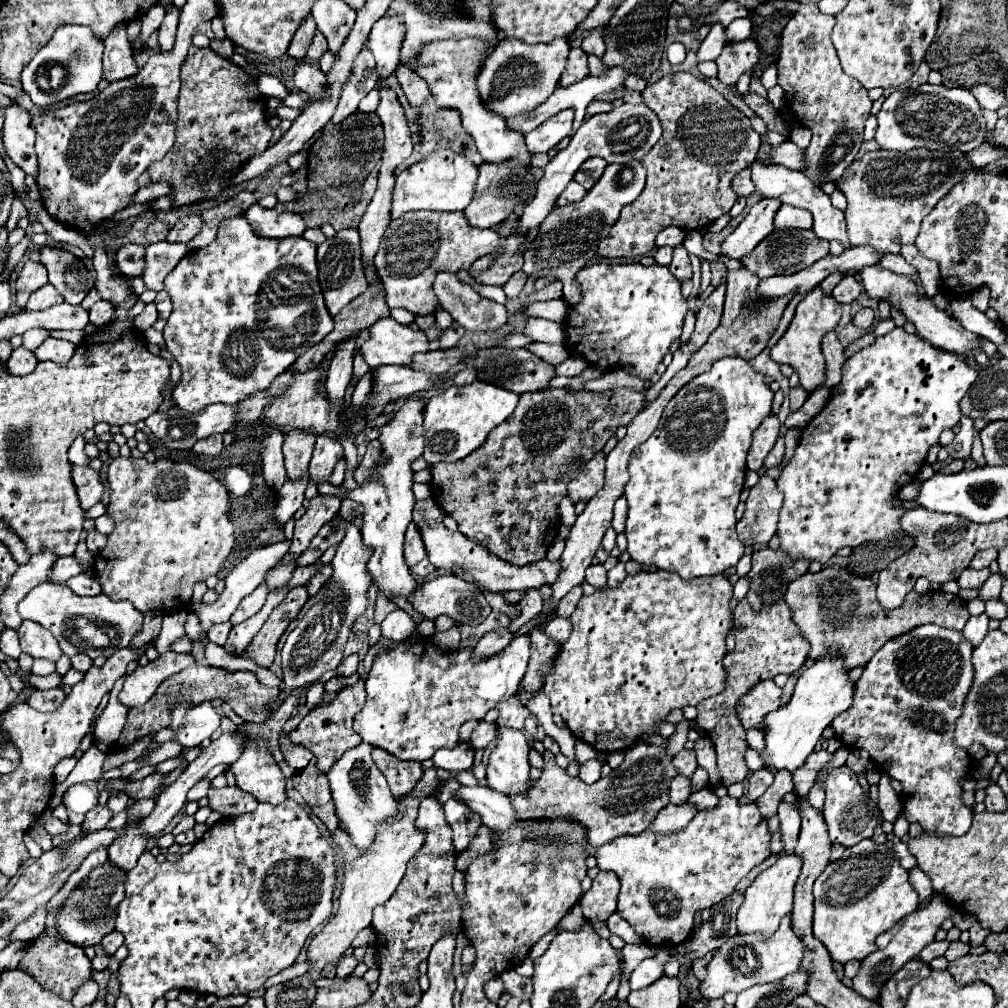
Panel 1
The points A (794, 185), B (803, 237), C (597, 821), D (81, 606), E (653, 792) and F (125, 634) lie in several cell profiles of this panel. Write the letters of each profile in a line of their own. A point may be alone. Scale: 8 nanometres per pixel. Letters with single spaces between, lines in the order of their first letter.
A
B
C E
D F

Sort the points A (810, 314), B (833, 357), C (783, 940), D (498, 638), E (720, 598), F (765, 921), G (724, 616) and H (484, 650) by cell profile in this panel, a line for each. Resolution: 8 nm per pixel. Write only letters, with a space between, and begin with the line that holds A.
A
B
C
D H
E G
F

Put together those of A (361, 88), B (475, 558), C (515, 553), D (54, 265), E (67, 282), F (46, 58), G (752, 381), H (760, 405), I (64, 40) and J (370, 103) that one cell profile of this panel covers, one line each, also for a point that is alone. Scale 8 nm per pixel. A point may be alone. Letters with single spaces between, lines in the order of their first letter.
A
B
C
D E
F I
G H
J

